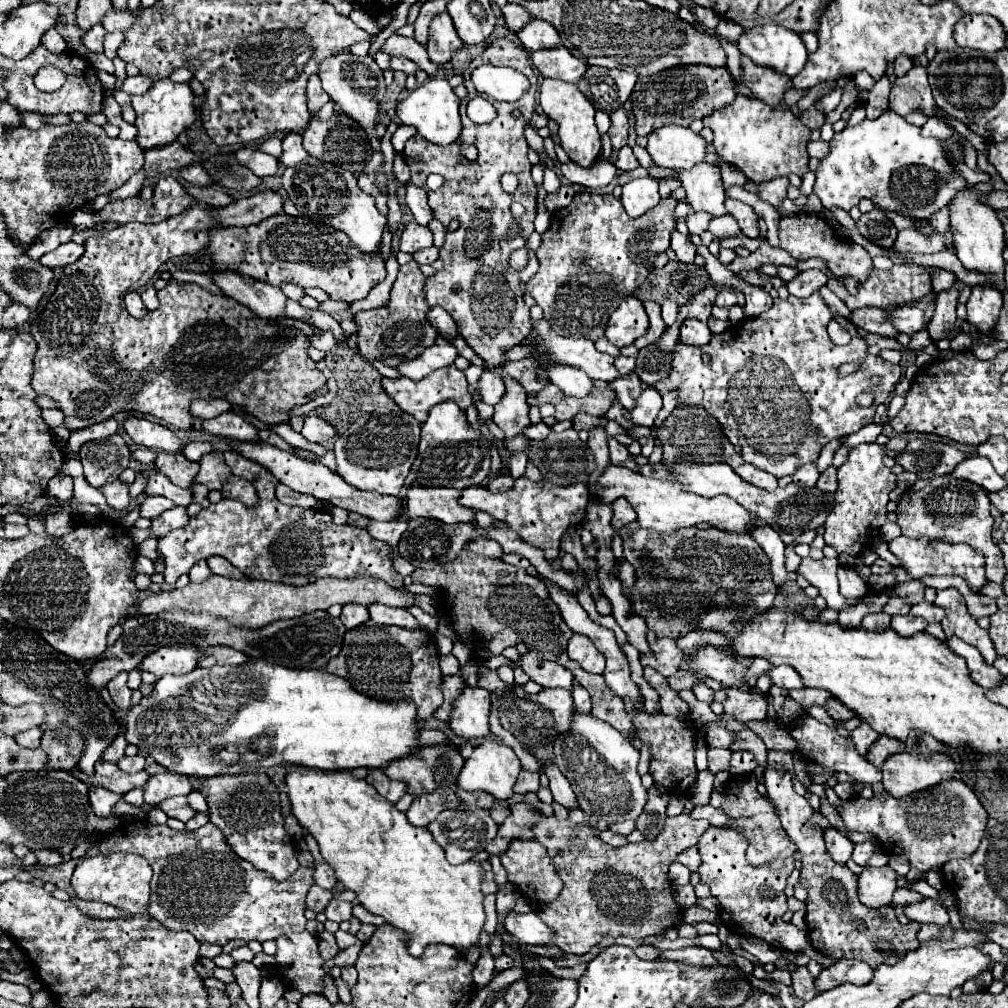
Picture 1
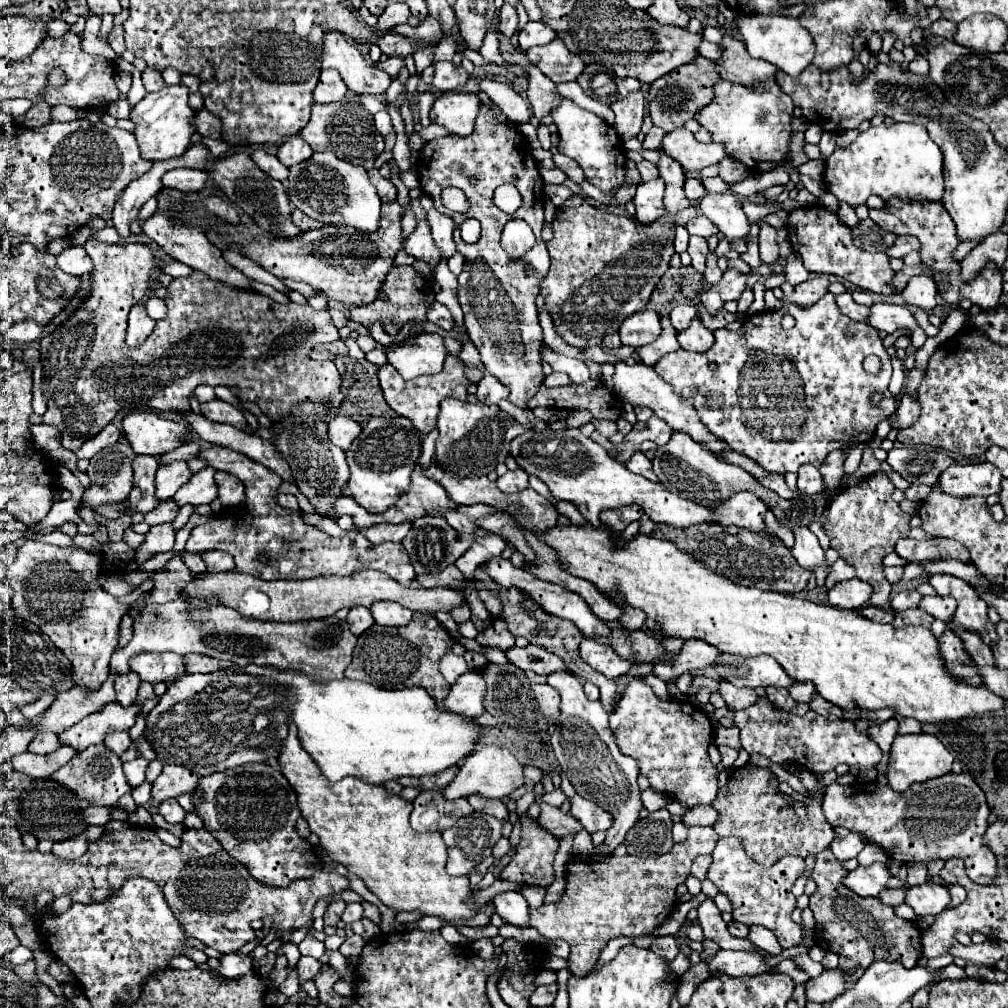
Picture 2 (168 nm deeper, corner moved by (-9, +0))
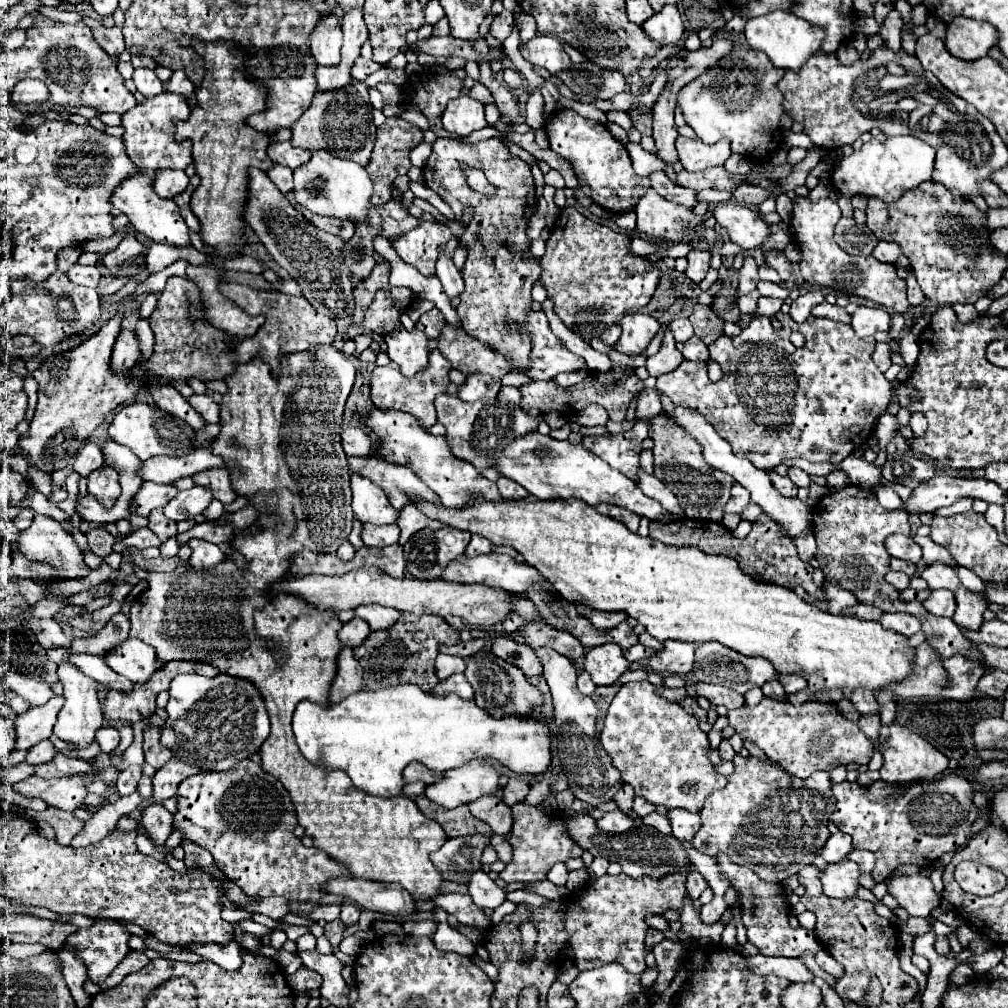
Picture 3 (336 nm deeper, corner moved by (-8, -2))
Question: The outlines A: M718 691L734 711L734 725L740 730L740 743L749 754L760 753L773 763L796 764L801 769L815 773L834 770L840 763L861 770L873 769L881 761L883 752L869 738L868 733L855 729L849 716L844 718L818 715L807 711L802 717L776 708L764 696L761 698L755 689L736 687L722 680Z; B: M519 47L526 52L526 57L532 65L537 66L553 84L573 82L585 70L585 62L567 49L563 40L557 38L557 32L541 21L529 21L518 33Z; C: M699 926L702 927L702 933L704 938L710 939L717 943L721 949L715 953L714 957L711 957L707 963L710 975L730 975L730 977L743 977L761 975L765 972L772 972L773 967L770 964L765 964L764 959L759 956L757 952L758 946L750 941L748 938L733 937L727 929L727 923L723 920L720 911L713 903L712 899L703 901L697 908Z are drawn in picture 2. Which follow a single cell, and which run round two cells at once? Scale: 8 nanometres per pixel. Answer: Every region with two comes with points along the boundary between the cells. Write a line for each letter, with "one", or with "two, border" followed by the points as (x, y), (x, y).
A: two, border (762, 698), (745, 708), (733, 710)
B: two, border (556, 38), (544, 44), (531, 46), (525, 51)
C: two, border (721, 949), (739, 950), (756, 952)

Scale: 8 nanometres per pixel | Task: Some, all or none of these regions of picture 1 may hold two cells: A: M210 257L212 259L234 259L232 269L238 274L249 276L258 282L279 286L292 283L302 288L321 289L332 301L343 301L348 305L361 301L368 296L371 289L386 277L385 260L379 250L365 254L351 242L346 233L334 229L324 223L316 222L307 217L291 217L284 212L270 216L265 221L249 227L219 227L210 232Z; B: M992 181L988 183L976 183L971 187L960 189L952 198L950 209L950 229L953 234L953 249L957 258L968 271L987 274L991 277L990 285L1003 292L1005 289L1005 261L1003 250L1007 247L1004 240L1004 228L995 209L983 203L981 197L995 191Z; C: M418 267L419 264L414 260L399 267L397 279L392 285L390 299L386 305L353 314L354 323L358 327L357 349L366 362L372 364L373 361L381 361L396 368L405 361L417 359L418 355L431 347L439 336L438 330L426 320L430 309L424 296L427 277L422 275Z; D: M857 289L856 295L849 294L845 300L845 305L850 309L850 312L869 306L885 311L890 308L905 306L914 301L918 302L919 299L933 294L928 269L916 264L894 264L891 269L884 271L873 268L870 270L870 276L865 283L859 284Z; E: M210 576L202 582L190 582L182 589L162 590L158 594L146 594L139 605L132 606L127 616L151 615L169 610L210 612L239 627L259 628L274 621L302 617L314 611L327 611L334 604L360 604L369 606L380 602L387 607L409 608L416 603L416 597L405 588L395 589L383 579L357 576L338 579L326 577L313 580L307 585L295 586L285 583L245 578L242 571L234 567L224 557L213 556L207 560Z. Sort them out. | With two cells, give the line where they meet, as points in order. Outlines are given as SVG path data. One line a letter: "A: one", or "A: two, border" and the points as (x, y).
A: one
B: one
C: one
D: one
E: two, border (211, 574), (228, 576), (245, 578)

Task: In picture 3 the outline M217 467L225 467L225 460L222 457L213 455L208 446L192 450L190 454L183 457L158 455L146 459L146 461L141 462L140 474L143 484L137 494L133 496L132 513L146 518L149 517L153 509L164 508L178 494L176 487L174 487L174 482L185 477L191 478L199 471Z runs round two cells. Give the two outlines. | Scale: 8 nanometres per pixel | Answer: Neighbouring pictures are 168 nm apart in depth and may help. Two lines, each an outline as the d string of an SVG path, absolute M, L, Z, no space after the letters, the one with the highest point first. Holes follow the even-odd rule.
M208 446L192 450L183 457L158 455L141 462L141 479L158 484L168 485L183 479L193 477L199 471L225 467L222 457L213 455Z
M143 482L141 489L133 496L132 513L147 518L153 509L164 508L177 494L174 484Z

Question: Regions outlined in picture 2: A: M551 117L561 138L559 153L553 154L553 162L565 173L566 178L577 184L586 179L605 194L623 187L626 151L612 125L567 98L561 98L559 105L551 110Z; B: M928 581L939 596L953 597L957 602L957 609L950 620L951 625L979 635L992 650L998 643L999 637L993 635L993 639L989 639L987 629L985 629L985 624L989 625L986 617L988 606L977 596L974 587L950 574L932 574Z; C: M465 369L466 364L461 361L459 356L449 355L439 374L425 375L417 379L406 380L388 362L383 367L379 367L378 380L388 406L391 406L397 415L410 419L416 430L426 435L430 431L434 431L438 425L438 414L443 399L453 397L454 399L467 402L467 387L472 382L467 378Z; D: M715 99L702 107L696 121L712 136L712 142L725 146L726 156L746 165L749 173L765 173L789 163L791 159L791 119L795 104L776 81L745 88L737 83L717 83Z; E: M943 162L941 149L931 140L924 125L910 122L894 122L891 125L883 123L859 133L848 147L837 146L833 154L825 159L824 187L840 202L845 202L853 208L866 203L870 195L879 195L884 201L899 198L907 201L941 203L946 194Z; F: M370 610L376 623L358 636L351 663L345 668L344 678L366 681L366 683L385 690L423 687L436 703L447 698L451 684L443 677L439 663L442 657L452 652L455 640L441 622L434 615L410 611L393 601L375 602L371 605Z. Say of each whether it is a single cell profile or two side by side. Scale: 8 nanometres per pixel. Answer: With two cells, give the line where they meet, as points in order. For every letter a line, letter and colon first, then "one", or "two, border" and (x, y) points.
A: two, border (559, 153), (569, 156), (580, 167), (586, 178)
B: one
C: one
D: one
E: one
F: two, border (414, 612), (411, 619), (406, 624), (400, 626), (384, 625), (376, 622)

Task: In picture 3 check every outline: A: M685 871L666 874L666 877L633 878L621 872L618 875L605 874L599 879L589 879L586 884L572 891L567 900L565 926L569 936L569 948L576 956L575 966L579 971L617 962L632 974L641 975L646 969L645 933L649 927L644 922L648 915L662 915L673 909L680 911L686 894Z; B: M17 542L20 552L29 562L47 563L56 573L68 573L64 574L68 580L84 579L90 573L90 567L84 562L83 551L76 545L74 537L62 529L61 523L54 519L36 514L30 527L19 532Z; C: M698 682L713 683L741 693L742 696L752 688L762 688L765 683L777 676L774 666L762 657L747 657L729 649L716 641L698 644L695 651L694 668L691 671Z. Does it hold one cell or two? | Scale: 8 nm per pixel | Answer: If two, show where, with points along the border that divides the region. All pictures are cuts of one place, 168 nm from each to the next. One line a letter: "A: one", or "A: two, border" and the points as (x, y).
A: one
B: one
C: one

